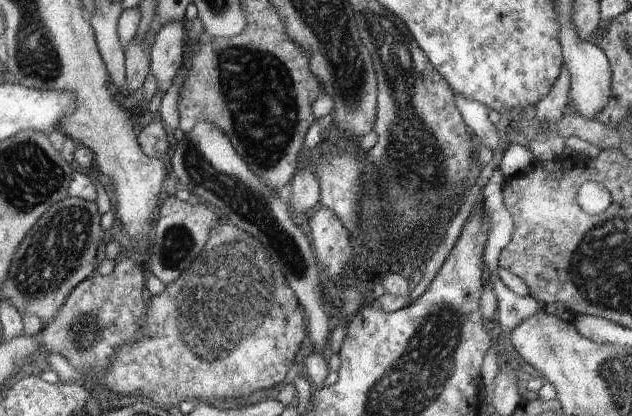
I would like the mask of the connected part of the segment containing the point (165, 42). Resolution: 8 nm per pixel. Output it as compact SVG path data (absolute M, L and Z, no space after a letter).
M187 19L165 22L151 41L151 66L149 72L157 80L157 89L165 95L173 84L175 74L181 68L186 46L185 29Z

